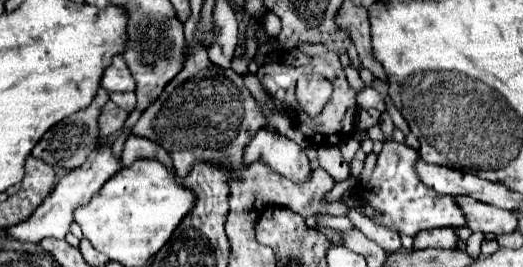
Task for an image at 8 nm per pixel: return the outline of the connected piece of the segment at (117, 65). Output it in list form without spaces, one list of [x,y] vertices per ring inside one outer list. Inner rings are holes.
[[[115,55],[111,65],[105,69],[105,73],[101,77],[101,85],[107,91],[133,91],[135,89],[135,81],[131,77],[131,71],[127,69],[121,55]]]

